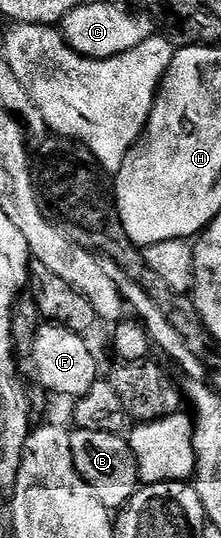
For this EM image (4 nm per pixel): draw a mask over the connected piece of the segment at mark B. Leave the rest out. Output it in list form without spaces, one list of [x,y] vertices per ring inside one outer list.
[[[73,428],[71,434],[70,451],[74,455],[74,467],[78,475],[88,484],[90,491],[98,495],[98,503],[110,511],[123,509],[142,485],[131,444],[119,433]]]

